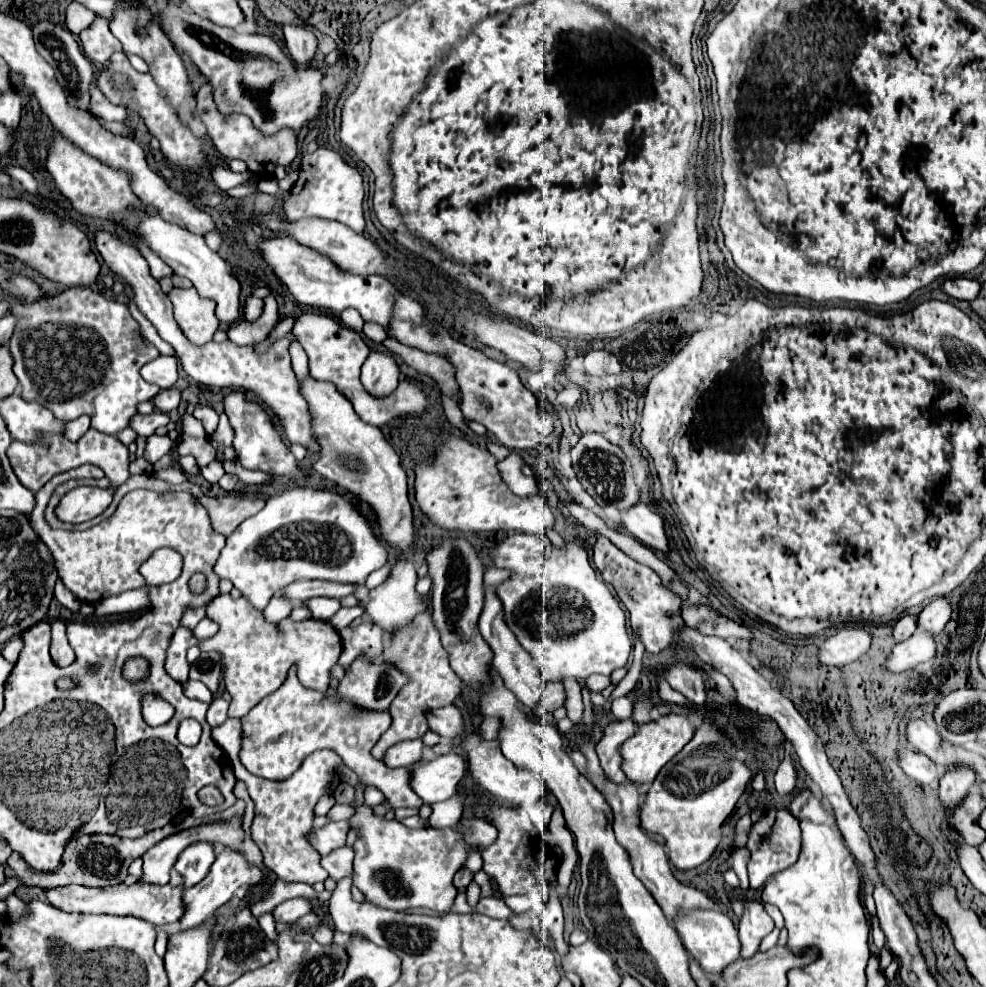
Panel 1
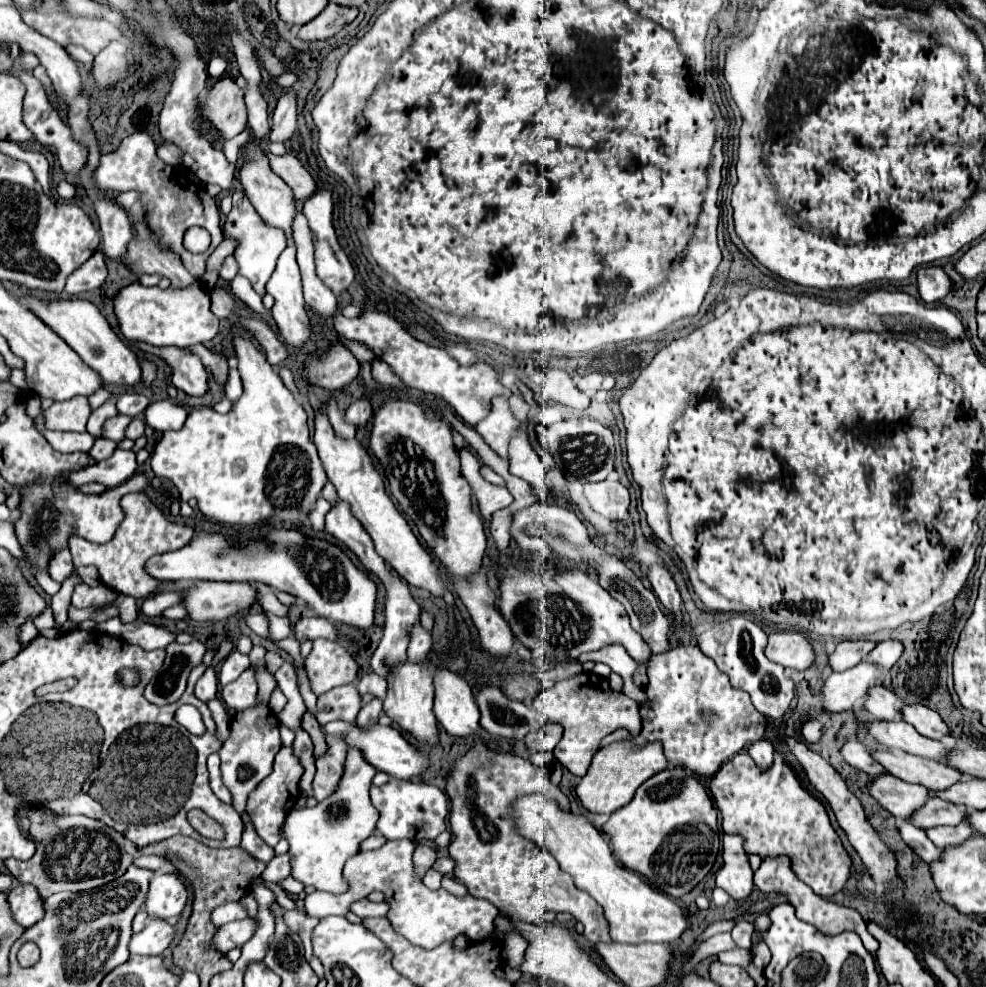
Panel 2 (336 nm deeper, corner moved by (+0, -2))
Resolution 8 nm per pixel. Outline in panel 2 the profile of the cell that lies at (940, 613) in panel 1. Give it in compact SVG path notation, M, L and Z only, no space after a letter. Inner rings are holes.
M885 640L885 642L879 642L875 646L875 650L869 654L869 660L875 662L879 668L889 670L901 658L903 650L905 650L903 642L899 642L899 640Z

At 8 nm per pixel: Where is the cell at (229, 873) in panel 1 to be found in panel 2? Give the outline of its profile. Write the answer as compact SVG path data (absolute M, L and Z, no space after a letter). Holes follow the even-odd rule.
M157 918L157 920L149 922L143 932L139 932L131 938L129 950L131 950L131 954L159 956L171 944L173 938L175 938L175 924L161 922Z

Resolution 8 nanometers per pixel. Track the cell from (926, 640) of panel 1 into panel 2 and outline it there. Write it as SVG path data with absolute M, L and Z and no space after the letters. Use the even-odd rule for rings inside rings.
M859 662L855 668L835 672L823 684L823 708L829 712L843 712L867 696L867 690L877 682L877 668L873 662Z

